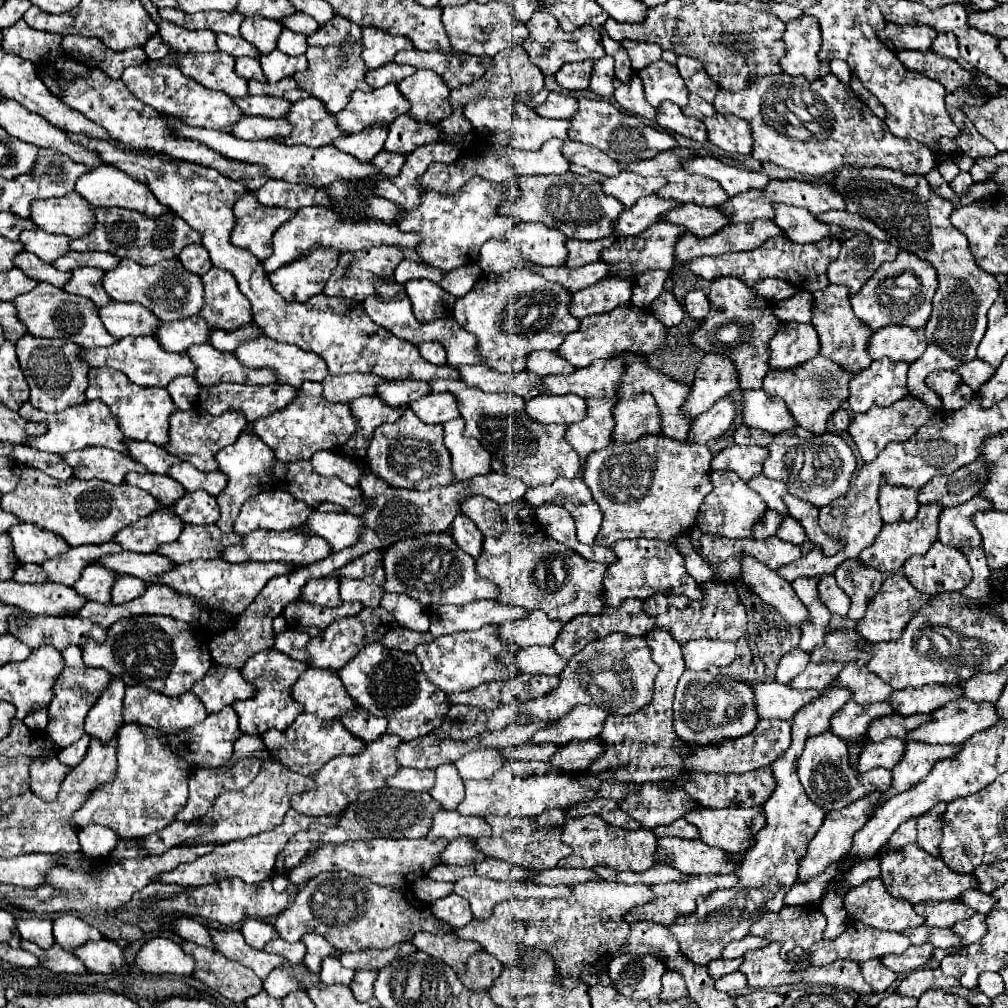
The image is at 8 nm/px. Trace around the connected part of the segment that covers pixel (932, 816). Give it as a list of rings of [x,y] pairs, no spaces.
[[[940,802],[940,812],[938,810],[928,810],[926,814],[916,818],[916,824],[918,824],[918,840],[916,840],[916,844],[920,848],[924,848],[926,852],[936,854],[936,856],[940,852],[938,850],[938,844],[940,844],[940,820],[942,820],[944,808],[946,808],[946,804]]]

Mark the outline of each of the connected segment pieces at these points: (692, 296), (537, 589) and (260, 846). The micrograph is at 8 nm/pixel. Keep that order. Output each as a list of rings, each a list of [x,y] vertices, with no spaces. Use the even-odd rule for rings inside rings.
[[[702,290],[688,292],[686,298],[684,298],[684,306],[686,306],[688,316],[694,318],[694,320],[698,320],[698,322],[702,322],[706,318],[708,310],[710,310],[708,308],[708,298],[706,298],[706,294]]]
[[[544,530],[534,534],[504,532],[498,538],[484,538],[482,554],[476,558],[476,572],[498,586],[498,602],[516,604],[526,610],[544,610],[550,620],[562,624],[572,622],[580,614],[596,614],[604,608],[600,592],[606,570],[606,564],[584,560],[580,554],[552,540]],[[540,562],[546,566],[546,578],[542,582],[534,578]]]
[[[290,808],[284,816],[284,822],[274,826],[272,830],[248,836],[244,840],[234,840],[234,842],[226,842],[226,844],[218,844],[210,854],[196,858],[194,862],[182,864],[170,872],[158,874],[154,880],[164,882],[164,884],[180,884],[180,886],[202,886],[202,884],[212,884],[216,880],[224,880],[224,878],[242,878],[246,884],[258,884],[266,878],[270,878],[276,856],[284,850],[284,844],[288,842],[290,836],[294,836],[296,832],[308,828],[310,822],[322,822],[322,824],[336,824],[338,816],[322,816],[322,818],[310,818],[306,814],[296,812],[294,808]]]

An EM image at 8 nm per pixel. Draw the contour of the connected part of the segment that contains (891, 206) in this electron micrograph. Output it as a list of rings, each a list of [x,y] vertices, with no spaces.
[[[844,164],[834,170],[832,188],[844,198],[846,210],[870,218],[882,228],[890,240],[910,254],[932,264],[938,272],[938,290],[932,302],[932,314],[926,324],[928,348],[910,366],[908,390],[912,396],[933,408],[932,390],[925,385],[925,378],[932,370],[954,370],[956,366],[976,358],[976,346],[986,332],[986,312],[998,298],[1000,284],[988,272],[980,272],[972,254],[968,252],[968,240],[952,228],[950,214],[954,204],[942,196],[936,196],[924,176],[902,174],[884,166],[852,166]]]

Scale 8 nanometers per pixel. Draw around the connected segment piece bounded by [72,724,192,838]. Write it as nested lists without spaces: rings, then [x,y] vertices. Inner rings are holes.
[[[124,724],[118,730],[118,768],[116,778],[110,782],[98,786],[94,792],[90,792],[84,806],[72,816],[74,824],[78,828],[84,828],[88,824],[102,824],[112,828],[120,838],[142,838],[146,834],[152,834],[156,830],[166,828],[170,822],[174,822],[176,812],[184,806],[184,800],[188,800],[188,776],[192,768],[172,750],[166,742],[162,742],[160,734],[152,730],[150,726],[140,724]]]

